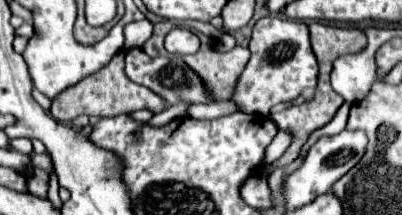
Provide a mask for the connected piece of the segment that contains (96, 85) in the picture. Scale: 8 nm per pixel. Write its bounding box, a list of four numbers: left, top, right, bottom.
[50,53,166,124]

